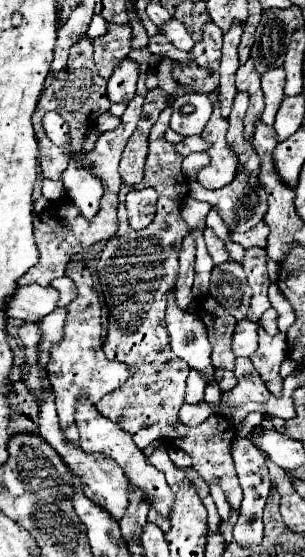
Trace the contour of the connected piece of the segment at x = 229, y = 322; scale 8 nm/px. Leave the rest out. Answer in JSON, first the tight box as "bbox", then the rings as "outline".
{"bbox":[198,296,236,370],"outline":[[[210,296],[200,299],[198,304],[198,315],[208,328],[208,340],[212,344],[212,364],[216,368],[234,370],[232,334],[234,334],[236,318],[230,316],[222,306],[218,306],[216,300]]]}

